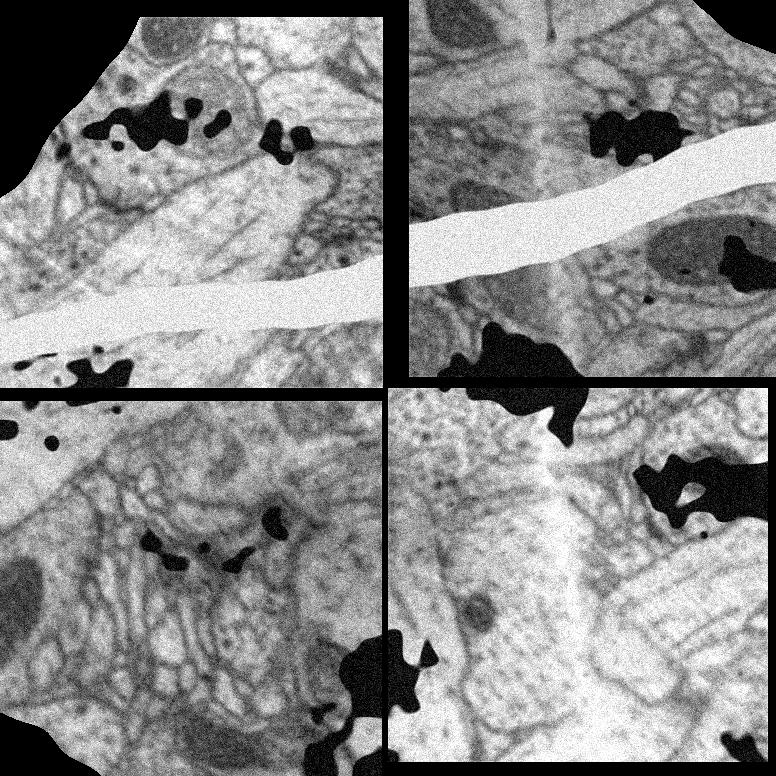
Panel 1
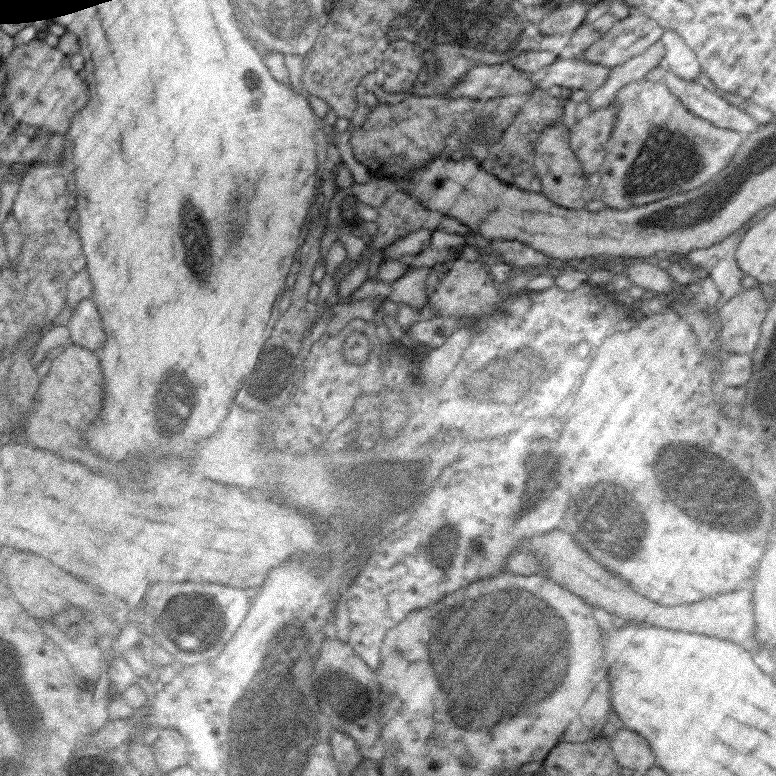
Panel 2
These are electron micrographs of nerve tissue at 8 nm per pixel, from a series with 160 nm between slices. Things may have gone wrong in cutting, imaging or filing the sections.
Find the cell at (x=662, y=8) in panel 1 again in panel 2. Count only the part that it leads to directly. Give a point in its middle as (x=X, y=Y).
(x=383, y=21)

